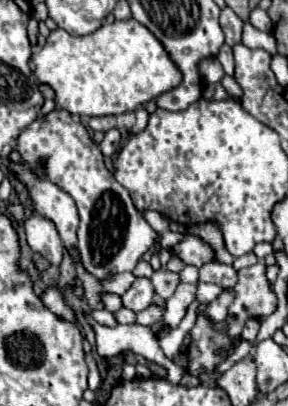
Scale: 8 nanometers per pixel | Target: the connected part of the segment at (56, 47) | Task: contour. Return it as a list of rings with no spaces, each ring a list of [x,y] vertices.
[[[128,18],[124,22],[114,20],[112,24],[104,22],[100,30],[86,36],[70,36],[60,28],[52,30],[46,40],[46,46],[32,56],[32,66],[36,78],[54,88],[58,108],[78,116],[108,116],[108,114],[132,112],[138,106],[158,98],[160,94],[176,88],[182,82],[182,72],[172,62],[162,42],[134,18]]]

